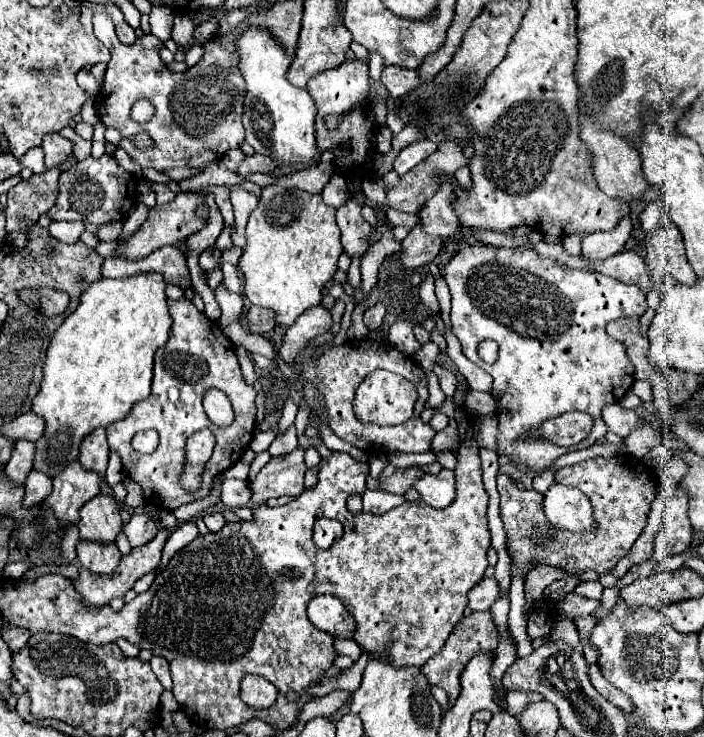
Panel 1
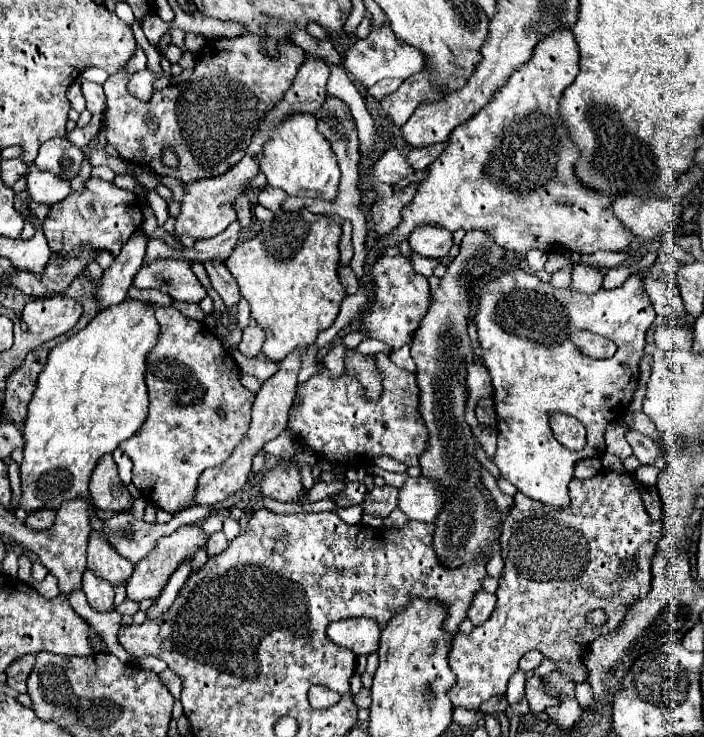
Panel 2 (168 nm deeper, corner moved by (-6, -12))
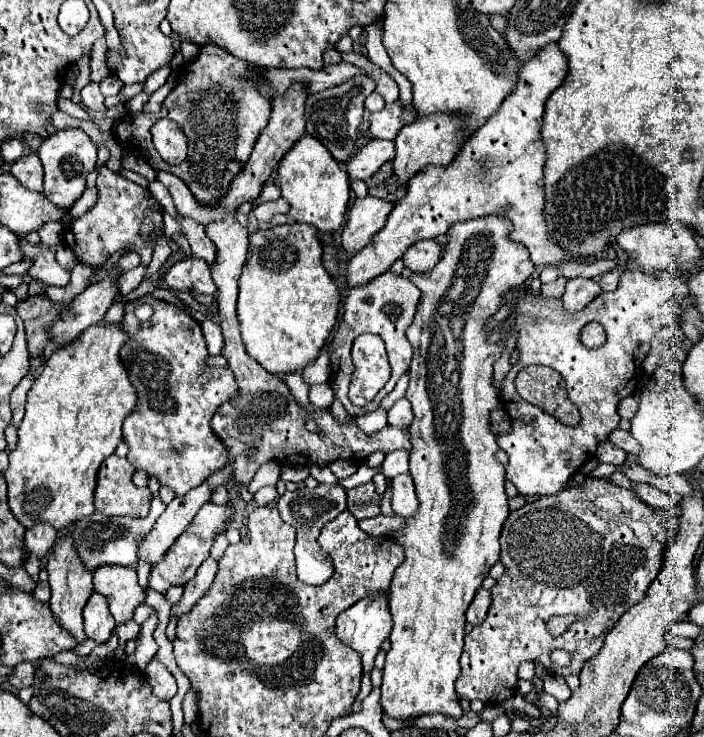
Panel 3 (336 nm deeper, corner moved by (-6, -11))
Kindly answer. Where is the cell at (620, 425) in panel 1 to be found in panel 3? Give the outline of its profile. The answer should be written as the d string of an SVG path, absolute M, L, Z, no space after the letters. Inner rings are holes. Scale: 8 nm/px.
M611 441L601 443L597 447L597 455L595 455L595 459L599 463L611 463L611 465L621 465L625 461L625 457L627 457L627 453L619 451L619 447L615 447Z

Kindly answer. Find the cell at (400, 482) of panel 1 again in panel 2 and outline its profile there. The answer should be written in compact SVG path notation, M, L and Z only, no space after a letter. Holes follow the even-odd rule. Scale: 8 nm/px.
M383 486L383 488L373 488L365 502L361 504L363 506L363 512L365 514L375 514L375 516L383 516L387 518L395 508L397 508L397 502L399 502L399 490L393 488L393 486Z

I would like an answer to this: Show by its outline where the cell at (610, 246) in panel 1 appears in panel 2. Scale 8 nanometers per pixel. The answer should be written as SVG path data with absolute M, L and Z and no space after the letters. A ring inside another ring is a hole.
M575 266L573 268L573 282L571 288L575 288L577 292L597 292L601 288L603 282L603 272L599 268L591 268L591 266Z

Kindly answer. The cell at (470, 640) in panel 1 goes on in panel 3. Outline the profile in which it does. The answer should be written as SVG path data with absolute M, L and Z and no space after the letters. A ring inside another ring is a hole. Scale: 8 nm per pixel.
M587 477L579 487L567 487L557 495L541 497L533 503L525 503L517 511L511 511L501 531L501 563L505 573L491 589L491 607L487 619L481 625L475 625L469 635L465 635L461 673L455 681L457 695L467 697L469 701L481 699L489 705L507 701L511 695L515 695L517 669L523 661L541 663L551 673L577 675L583 663L597 655L607 631L611 631L625 611L643 599L647 587L657 577L665 559L665 551L677 532L677 517L681 514L679 504L670 510L672 532L669 535L669 530L665 529L668 517L666 511L649 507L631 489L621 489L609 483L609 479ZM571 613L577 617L575 623L567 633L553 639L545 627L545 619ZM555 649L571 653L573 659L567 667L557 667L551 663L549 655Z

